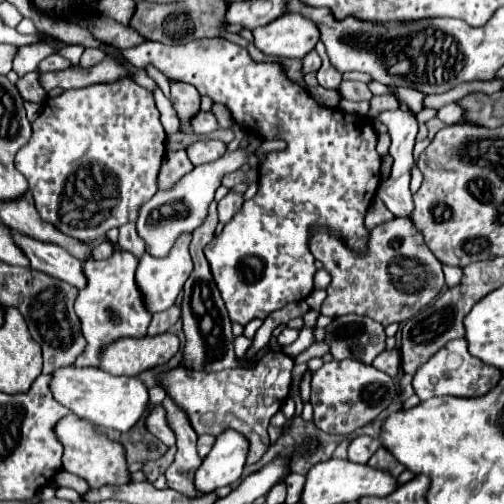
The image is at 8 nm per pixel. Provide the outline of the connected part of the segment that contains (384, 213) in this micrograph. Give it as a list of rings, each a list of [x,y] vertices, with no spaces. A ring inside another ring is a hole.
[[[376,196],[366,213],[364,223],[366,228],[372,229],[377,223],[383,223],[383,221],[387,221],[387,219],[391,219],[391,217],[393,217],[393,215],[389,213],[383,201]]]

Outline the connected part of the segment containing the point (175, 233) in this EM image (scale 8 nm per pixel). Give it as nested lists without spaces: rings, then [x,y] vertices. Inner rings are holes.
[[[249,135],[249,145],[247,147],[237,149],[237,151],[229,151],[213,163],[195,167],[189,175],[181,177],[181,183],[177,183],[177,187],[173,187],[169,191],[157,191],[147,203],[143,203],[139,207],[137,233],[145,241],[145,247],[147,247],[149,255],[153,255],[153,257],[169,255],[175,239],[179,239],[183,233],[193,233],[197,227],[201,227],[201,223],[207,219],[209,203],[215,199],[215,191],[219,189],[223,175],[247,165],[249,155],[255,155],[263,141],[265,139],[261,139],[261,135]],[[163,207],[169,207],[171,215],[167,215],[167,211],[163,211]]]

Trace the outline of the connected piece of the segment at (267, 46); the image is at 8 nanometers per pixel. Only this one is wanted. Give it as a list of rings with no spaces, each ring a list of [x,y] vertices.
[[[289,13],[253,29],[255,47],[265,55],[303,59],[319,43],[319,29],[301,13]]]

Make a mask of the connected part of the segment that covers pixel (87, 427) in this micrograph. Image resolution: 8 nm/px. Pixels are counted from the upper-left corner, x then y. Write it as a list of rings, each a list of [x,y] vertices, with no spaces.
[[[69,413],[57,421],[53,431],[59,443],[63,445],[63,469],[83,477],[89,483],[89,487],[99,489],[103,485],[125,485],[131,481],[131,473],[127,469],[125,459],[125,447],[119,441],[109,439],[93,423],[83,421],[77,415]]]

